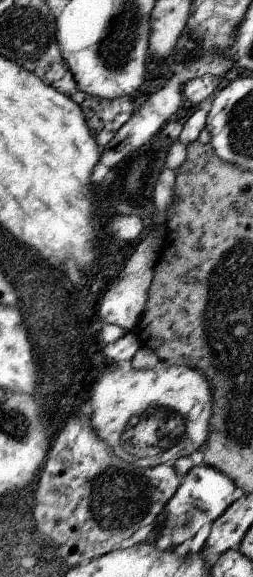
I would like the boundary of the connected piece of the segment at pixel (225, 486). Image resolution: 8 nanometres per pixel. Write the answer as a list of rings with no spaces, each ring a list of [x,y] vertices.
[[[209,465],[193,467],[185,477],[181,477],[181,485],[175,497],[167,501],[167,507],[163,511],[165,517],[161,517],[161,523],[165,527],[171,527],[171,537],[157,537],[157,549],[159,551],[169,547],[173,549],[173,547],[179,547],[179,543],[187,545],[205,523],[221,517],[221,513],[235,501],[233,499],[235,489],[237,487],[215,467],[209,467]]]

